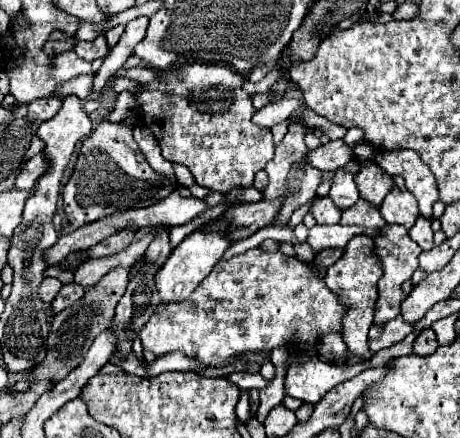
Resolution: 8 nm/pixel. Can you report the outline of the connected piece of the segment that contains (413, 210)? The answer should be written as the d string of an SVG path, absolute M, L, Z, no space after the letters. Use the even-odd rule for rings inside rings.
M397 186L389 190L389 194L379 206L379 212L389 224L401 224L405 228L411 228L419 216L415 196L409 190Z

